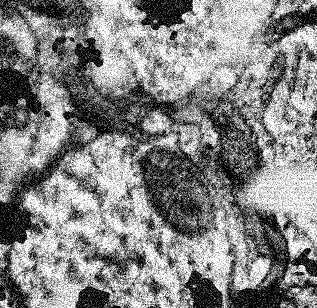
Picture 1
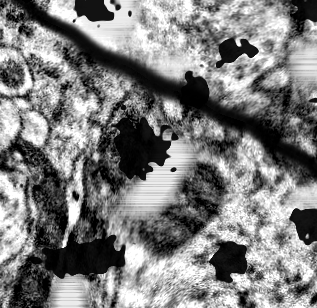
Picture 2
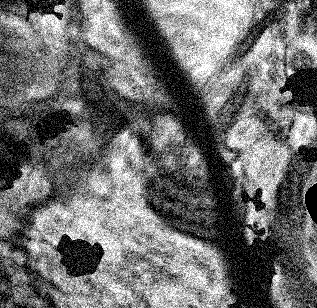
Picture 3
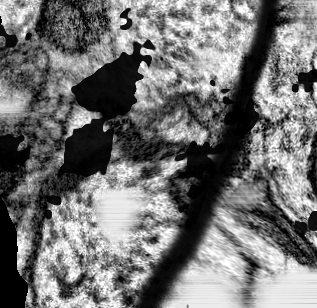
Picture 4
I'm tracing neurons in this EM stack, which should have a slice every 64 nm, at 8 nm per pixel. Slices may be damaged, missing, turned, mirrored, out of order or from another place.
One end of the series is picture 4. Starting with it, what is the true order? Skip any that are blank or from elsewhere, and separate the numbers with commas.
4, 1, 3, 2

